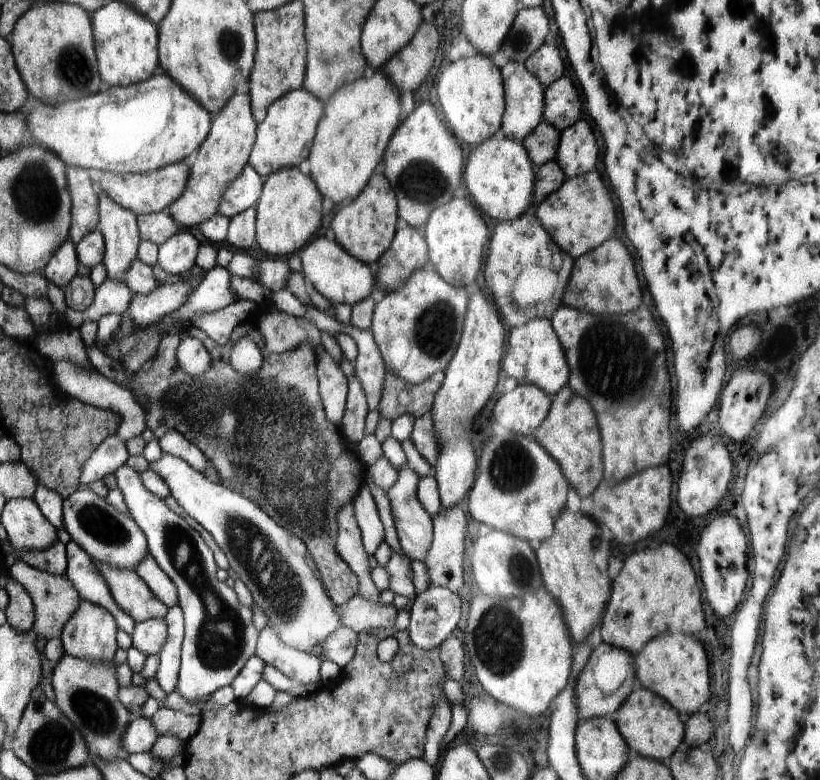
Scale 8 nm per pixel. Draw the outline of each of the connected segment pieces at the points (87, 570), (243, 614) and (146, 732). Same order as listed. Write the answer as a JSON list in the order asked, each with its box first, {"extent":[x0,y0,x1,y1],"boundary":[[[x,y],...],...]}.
[{"extent":[65,540,136,635],"boundary":[[[70,540],[65,546],[67,550],[66,577],[77,590],[78,595],[96,606],[102,606],[111,616],[114,616],[118,629],[130,635],[136,623],[130,614],[126,614],[116,604],[108,584],[94,568],[92,558],[75,541]]]},{"extent":[114,464,260,704],"boundary":[[[128,464],[120,466],[114,472],[117,489],[122,494],[127,513],[148,538],[149,555],[176,586],[184,620],[177,691],[190,704],[199,704],[204,696],[231,685],[236,679],[256,652],[260,630],[252,622],[251,608],[238,600],[235,590],[226,582],[218,580],[217,565],[202,539],[202,532],[197,527],[190,527],[184,517],[168,508],[164,500],[148,492],[138,474]]]},{"extent":[125,716,159,755],"boundary":[[[133,716],[125,732],[125,755],[149,752],[159,738],[150,718]]]}]

